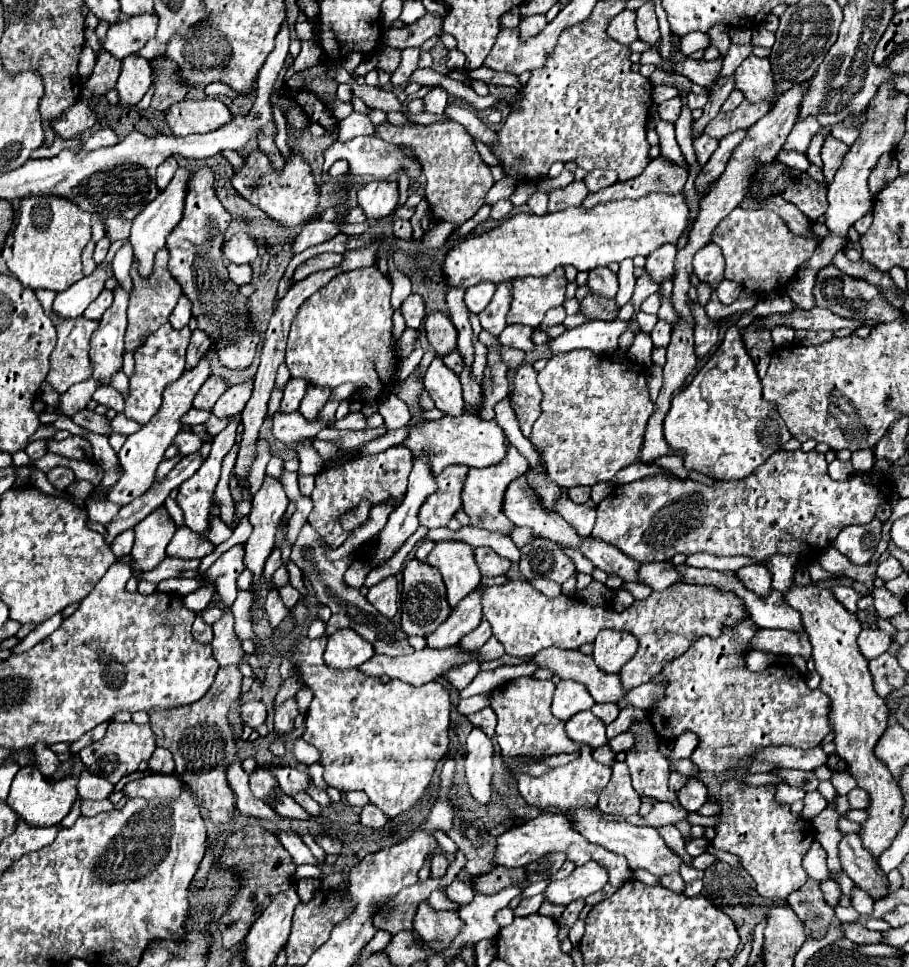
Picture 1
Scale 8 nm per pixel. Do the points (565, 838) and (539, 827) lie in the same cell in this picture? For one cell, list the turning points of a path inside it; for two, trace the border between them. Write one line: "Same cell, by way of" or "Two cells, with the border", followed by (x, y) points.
Same cell, by way of (547, 838)

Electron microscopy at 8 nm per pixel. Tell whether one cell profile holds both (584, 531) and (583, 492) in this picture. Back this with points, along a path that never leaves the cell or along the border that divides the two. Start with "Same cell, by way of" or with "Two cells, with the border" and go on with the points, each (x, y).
Two cells, with the border (567, 489), (567, 497), (571, 498), (573, 503), (580, 505), (590, 501)

